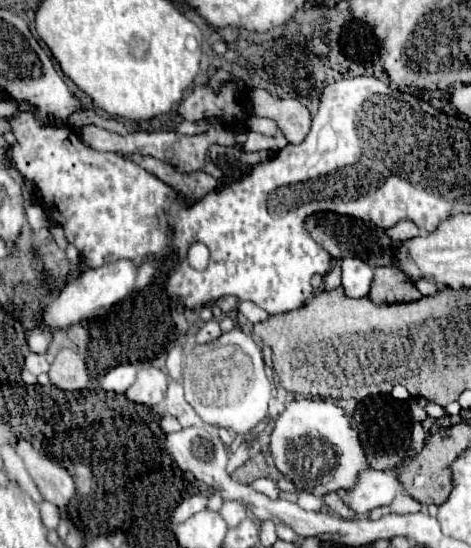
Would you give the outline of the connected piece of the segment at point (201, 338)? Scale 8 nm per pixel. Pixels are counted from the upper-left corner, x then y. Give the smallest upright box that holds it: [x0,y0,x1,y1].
[195,323,219,343]

